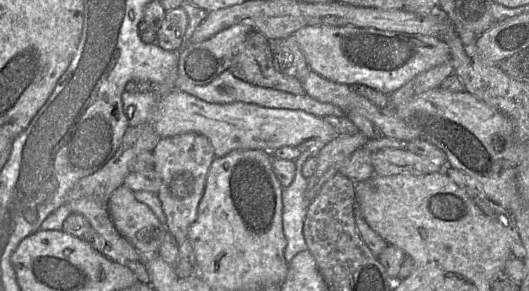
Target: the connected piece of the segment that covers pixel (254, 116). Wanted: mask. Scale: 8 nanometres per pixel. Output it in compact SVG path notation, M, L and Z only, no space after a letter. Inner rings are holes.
M154 86L154 89L148 92L123 92L123 109L129 126L134 127L151 121L161 138L191 132L204 135L211 142L216 157L223 157L234 150L258 149L274 152L284 146L317 154L338 136L323 118L302 110L268 108L244 102L216 104L180 90L171 90L164 95L160 95L159 91L160 87Z

